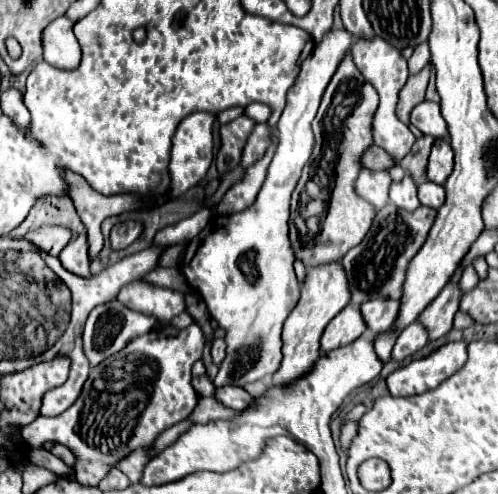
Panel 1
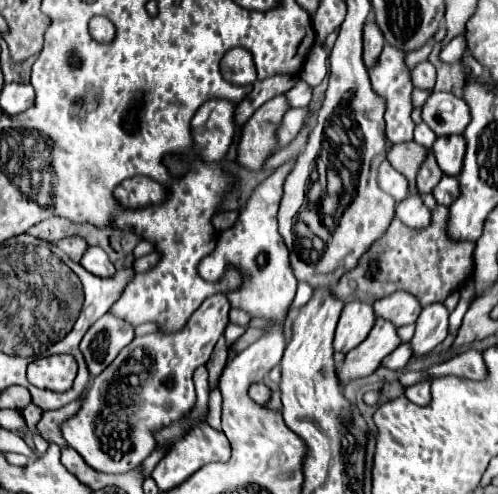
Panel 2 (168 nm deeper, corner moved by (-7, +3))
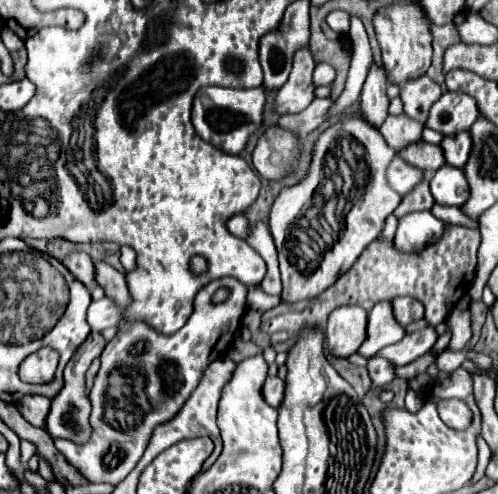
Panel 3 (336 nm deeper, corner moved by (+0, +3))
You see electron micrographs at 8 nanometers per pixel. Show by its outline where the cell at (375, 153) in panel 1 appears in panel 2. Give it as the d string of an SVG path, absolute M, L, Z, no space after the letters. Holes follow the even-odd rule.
M411 140L411 142L395 144L391 148L391 152L387 154L387 160L393 164L393 168L399 170L399 172L403 172L403 176L407 176L407 180L409 180L409 194L417 194L417 170L425 162L427 152L429 150L425 146L421 146L415 140Z

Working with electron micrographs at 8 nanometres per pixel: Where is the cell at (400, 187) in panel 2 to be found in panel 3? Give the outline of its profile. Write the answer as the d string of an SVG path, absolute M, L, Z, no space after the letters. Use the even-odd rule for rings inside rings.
M398 156L388 166L388 184L390 184L392 190L400 192L400 196L404 196L406 192L410 192L422 180L422 176L424 176L422 170L406 164Z

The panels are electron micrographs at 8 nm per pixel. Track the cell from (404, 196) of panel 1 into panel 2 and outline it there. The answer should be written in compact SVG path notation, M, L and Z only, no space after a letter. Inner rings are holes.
M409 196L397 204L395 216L409 228L427 228L431 224L431 210L419 196Z

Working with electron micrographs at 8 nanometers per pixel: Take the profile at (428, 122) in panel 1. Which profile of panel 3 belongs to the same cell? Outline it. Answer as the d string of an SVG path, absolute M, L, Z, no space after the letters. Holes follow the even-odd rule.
M446 92L440 96L440 100L436 100L436 104L432 104L428 124L424 126L450 136L468 130L478 116L480 110L474 98L462 92Z

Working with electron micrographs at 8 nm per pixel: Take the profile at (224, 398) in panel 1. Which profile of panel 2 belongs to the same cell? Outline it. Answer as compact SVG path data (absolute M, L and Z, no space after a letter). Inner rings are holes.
M259 382L259 384L253 384L253 386L249 388L249 396L251 396L257 404L267 404L269 398L271 398L271 390L269 390L269 386L265 386L263 382Z

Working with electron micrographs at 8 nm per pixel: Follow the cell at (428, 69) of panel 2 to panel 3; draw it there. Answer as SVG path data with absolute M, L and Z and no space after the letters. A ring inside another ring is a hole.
M428 74L420 76L420 80L408 80L408 84L402 86L400 98L404 102L404 114L418 120L426 122L430 106L442 96L442 90L436 82L428 78Z

